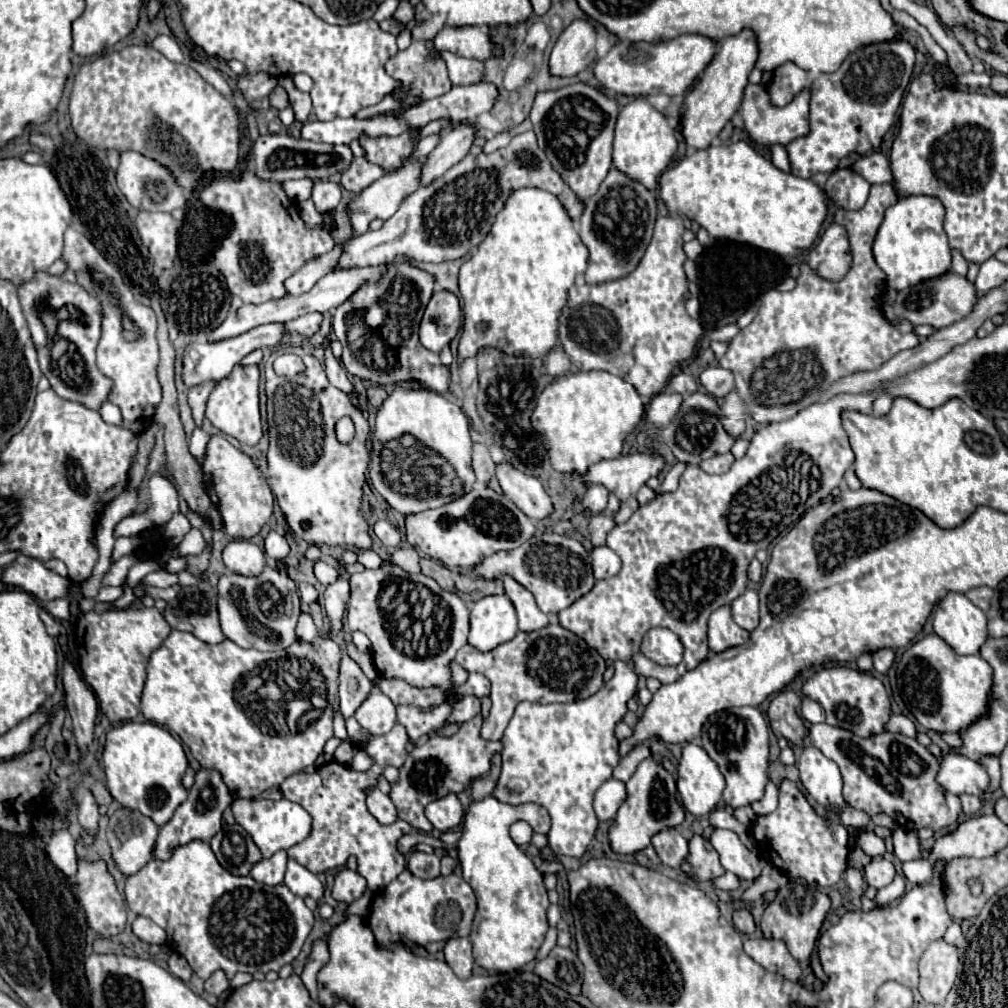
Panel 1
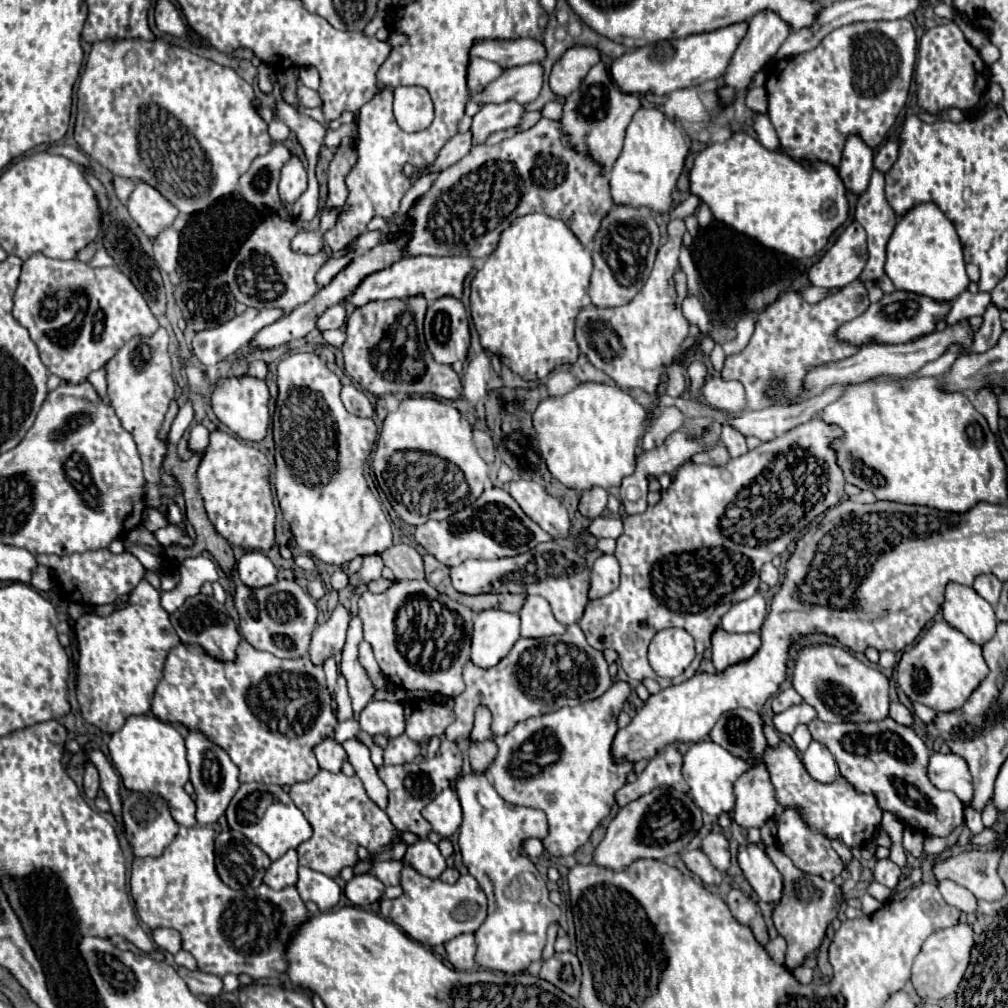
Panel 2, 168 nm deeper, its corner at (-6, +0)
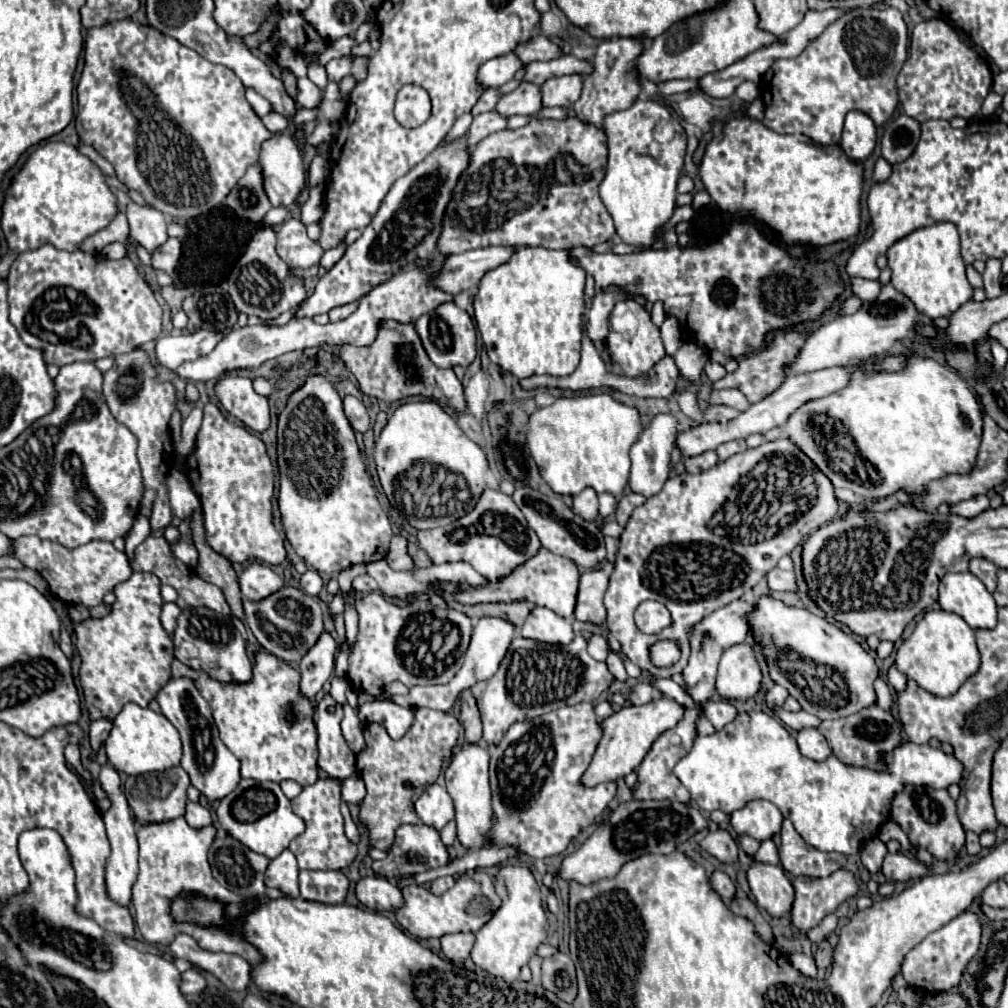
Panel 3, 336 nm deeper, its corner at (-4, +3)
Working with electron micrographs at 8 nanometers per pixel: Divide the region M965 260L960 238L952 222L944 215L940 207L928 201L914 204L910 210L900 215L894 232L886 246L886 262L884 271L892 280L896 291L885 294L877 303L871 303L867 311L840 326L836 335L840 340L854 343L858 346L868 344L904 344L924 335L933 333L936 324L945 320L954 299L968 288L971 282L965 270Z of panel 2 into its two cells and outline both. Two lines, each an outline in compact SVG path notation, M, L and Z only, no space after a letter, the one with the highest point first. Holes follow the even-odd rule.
M928 201L914 204L904 215L899 216L886 246L884 264L884 271L897 290L954 302L960 293L967 290L971 282L965 266L956 229L936 203Z
M896 290L885 294L877 303L871 303L867 311L840 326L836 335L840 340L858 346L868 344L904 344L924 335L933 333L936 324L945 320L952 308L951 301L940 301L927 295L913 294L911 291Z

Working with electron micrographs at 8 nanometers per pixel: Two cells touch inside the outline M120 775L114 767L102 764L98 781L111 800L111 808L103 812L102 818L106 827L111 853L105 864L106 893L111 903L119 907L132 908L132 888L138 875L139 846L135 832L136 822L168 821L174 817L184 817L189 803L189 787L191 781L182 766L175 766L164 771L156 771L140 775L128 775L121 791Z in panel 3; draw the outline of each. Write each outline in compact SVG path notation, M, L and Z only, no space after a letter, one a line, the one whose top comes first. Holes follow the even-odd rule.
M106 763L102 764L102 768L98 775L98 781L100 781L103 790L108 794L108 799L112 802L111 808L102 814L108 841L111 844L111 853L105 864L105 886L106 893L110 897L111 903L116 903L119 907L132 908L132 888L137 879L139 869L139 846L135 832L136 818L132 818L128 802L121 791L120 780L120 775L114 767L111 767Z
M175 766L164 771L140 775L128 775L124 783L123 794L128 802L132 818L136 822L168 821L174 817L184 817L189 803L191 781L182 766Z

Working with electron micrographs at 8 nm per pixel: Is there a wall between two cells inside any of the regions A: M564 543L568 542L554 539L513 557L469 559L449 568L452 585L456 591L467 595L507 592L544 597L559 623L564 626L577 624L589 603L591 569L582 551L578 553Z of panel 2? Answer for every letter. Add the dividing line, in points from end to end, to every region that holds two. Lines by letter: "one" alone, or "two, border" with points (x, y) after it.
A: one

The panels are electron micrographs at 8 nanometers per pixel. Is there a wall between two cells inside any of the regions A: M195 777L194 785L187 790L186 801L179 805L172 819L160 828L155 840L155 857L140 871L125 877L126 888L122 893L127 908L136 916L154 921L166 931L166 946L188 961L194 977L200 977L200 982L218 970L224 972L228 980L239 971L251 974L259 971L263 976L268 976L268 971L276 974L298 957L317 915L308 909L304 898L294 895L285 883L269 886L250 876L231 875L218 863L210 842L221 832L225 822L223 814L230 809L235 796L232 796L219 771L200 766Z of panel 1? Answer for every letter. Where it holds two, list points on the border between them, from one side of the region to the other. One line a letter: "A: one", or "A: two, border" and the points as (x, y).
A: two, border (209, 843), (199, 838), (194, 838), (177, 846), (168, 858), (163, 859), (155, 856)

